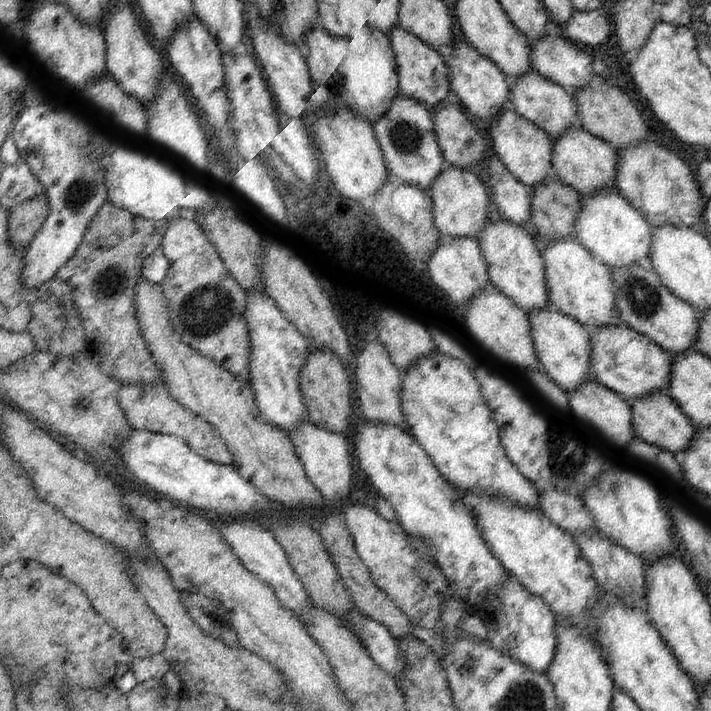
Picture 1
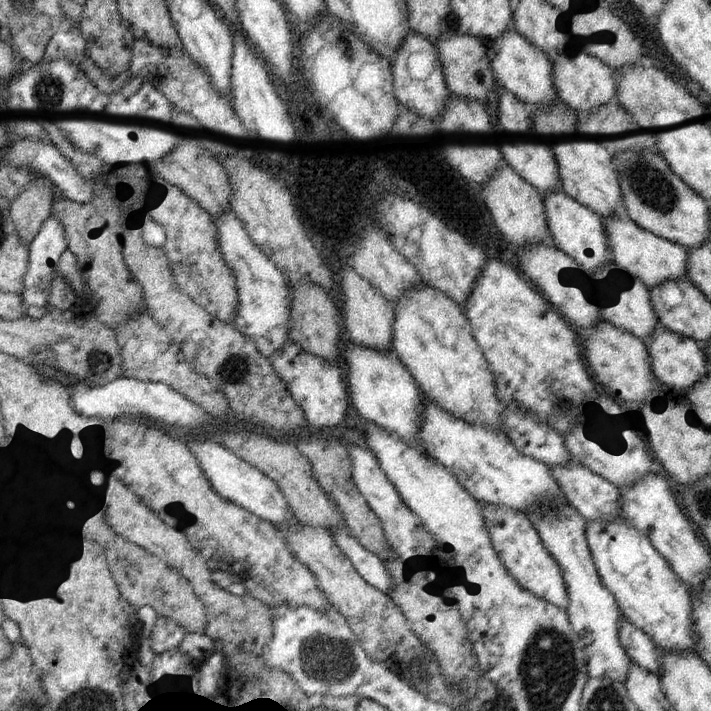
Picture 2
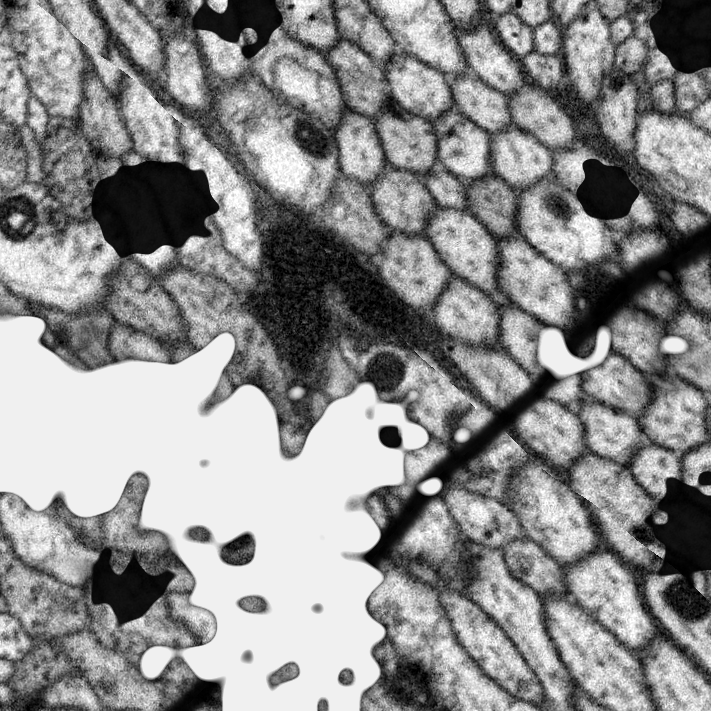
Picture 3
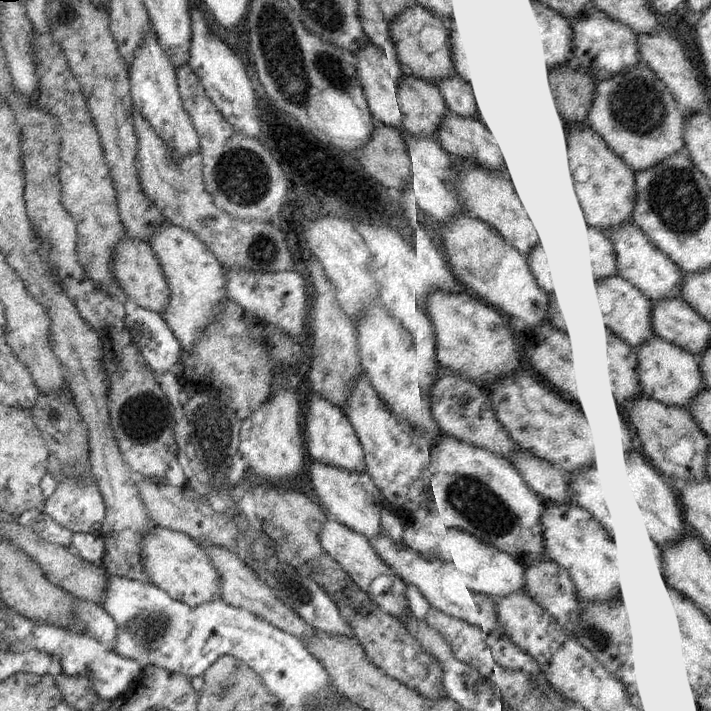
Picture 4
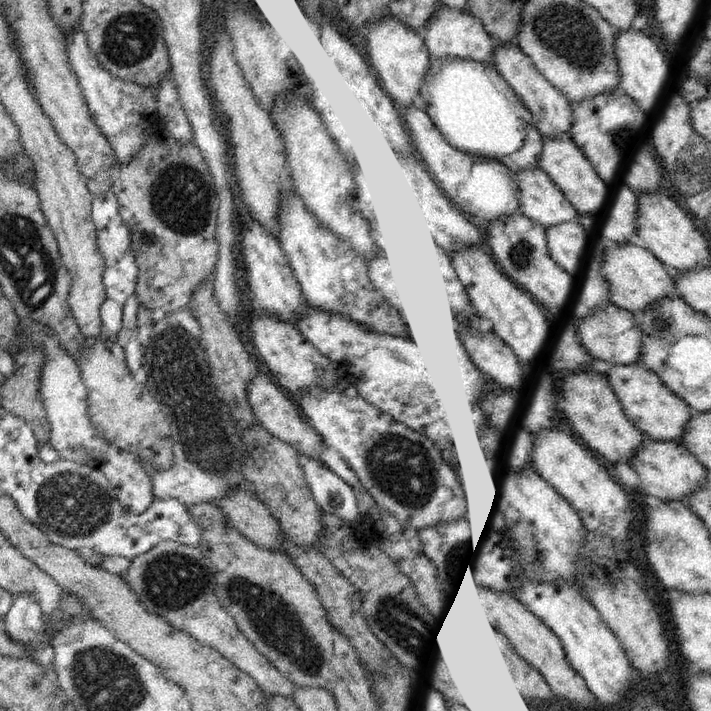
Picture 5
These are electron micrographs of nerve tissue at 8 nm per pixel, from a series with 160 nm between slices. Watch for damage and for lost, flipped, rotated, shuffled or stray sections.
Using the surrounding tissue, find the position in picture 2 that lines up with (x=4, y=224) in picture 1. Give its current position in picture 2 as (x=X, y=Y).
(x=19, y=184)

